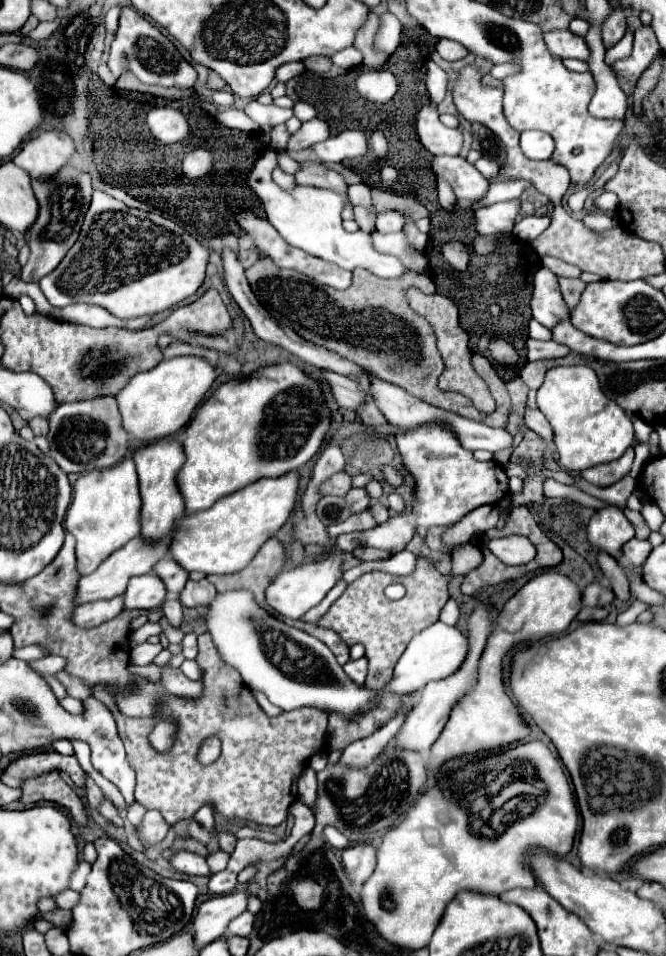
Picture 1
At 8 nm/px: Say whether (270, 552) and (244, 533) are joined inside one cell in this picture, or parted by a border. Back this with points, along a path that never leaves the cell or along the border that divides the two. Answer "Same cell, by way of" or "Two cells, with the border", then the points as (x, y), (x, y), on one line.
Two cells, with the border (207, 576), (233, 574), (242, 571), (253, 561), (259, 549), (265, 544), (265, 541), (277, 536)

